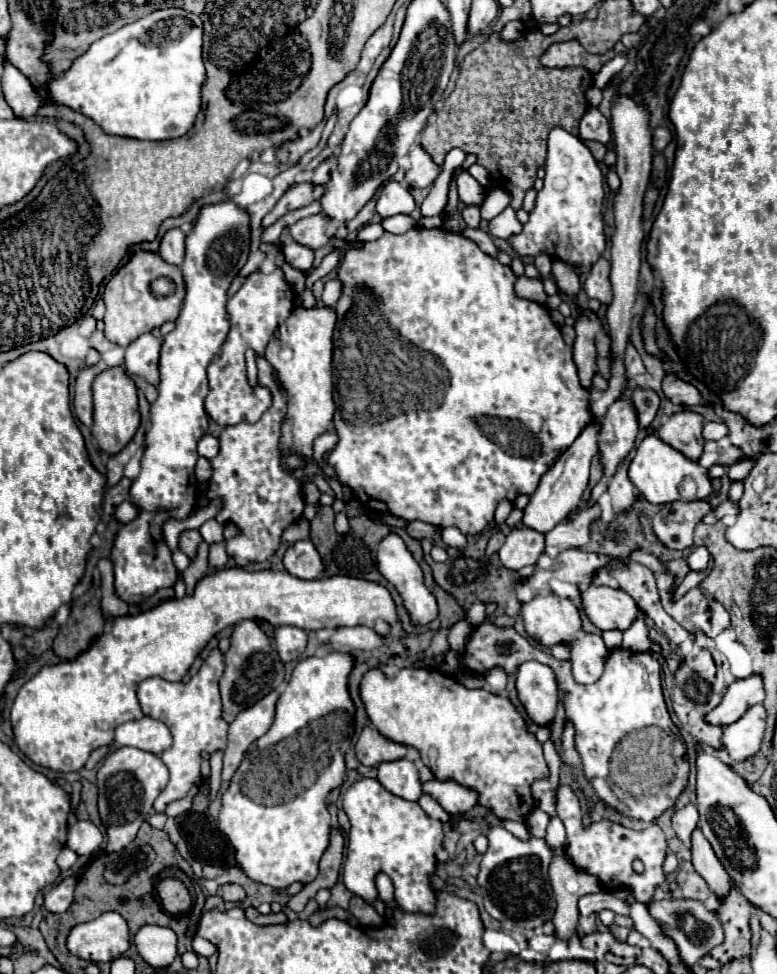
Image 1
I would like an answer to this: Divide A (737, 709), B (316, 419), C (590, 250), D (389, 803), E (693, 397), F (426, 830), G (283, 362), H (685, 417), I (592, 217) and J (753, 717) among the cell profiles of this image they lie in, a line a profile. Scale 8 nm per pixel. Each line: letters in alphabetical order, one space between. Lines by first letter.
A
B G
C I
D F
E
H
J

